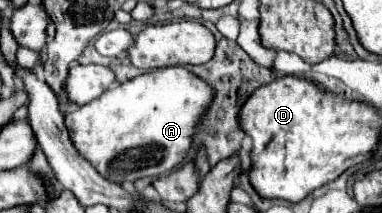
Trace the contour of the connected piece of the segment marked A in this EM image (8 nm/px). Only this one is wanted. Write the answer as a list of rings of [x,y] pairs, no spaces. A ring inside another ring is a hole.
[[[184,67],[156,69],[126,83],[114,85],[98,99],[66,115],[72,143],[88,163],[114,183],[134,183],[142,177],[160,177],[184,161],[194,125],[212,99],[212,89]]]

